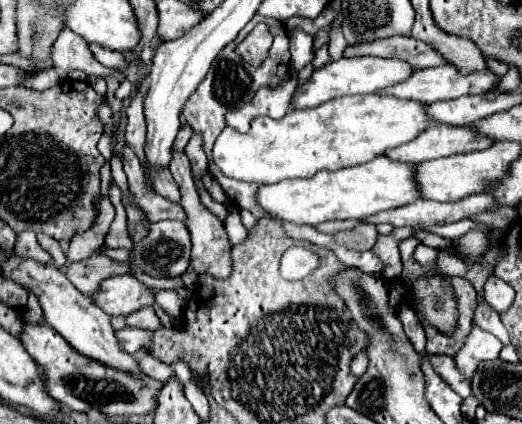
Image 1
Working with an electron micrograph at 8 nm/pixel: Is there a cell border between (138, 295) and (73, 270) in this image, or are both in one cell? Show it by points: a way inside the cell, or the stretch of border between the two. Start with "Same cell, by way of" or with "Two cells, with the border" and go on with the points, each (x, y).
Two cells, with the border (91, 296), (91, 294), (94, 294), (95, 290), (99, 288), (100, 283), (102, 283), (102, 281), (105, 281), (110, 277), (131, 274)

